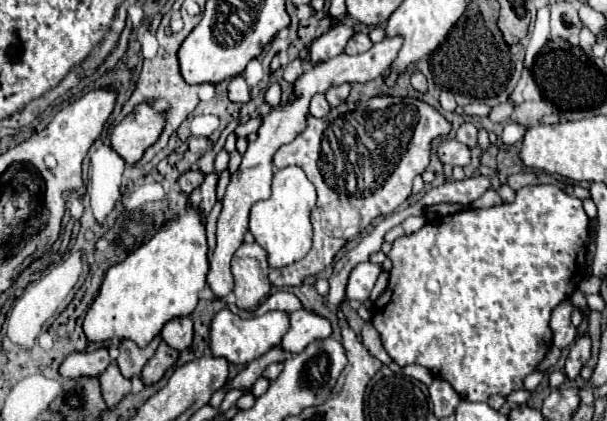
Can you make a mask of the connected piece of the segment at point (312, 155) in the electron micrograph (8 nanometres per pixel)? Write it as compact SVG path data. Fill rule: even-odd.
M373 97L367 103L341 103L339 107L333 107L327 117L315 119L309 115L307 129L291 143L283 145L275 153L275 167L283 169L287 165L297 165L305 171L309 181L317 189L317 207L313 209L313 247L311 251L301 259L281 269L269 269L269 281L275 287L285 285L301 285L305 277L321 273L325 267L333 263L335 253L353 237L363 231L371 219L377 215L389 215L399 205L407 201L411 195L413 179L415 175L423 173L429 165L429 147L433 139L439 139L447 135L451 129L449 121L445 121L431 105L419 101L419 99L397 99L397 97Z

